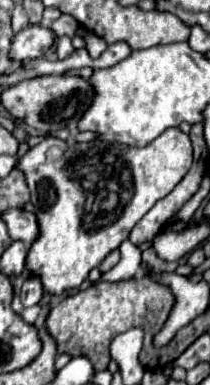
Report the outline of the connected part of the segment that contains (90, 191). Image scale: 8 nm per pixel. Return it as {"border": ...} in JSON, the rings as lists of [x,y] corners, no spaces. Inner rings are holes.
{"border":[[[179,127],[163,131],[145,147],[131,147],[123,143],[75,143],[67,145],[57,137],[45,137],[39,145],[19,157],[17,165],[25,173],[25,181],[31,191],[31,203],[39,221],[39,237],[27,253],[27,269],[41,277],[43,289],[51,295],[61,295],[73,287],[79,287],[93,267],[105,259],[107,253],[117,249],[135,227],[135,223],[175,185],[183,179],[193,163],[193,147],[187,133]]]}

